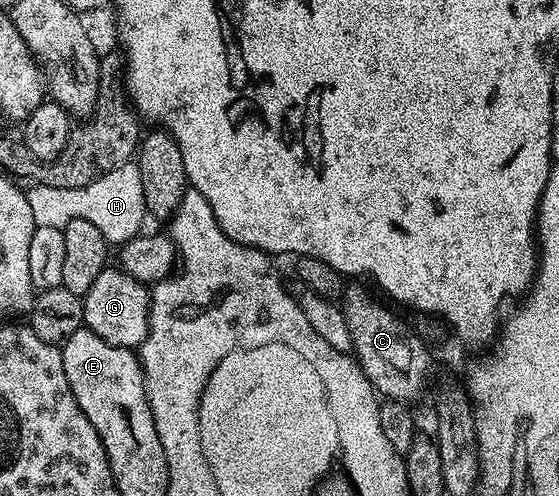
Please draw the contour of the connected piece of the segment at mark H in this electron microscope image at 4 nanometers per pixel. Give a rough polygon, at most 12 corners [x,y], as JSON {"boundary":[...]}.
{"boundary":[[133,160],[83,188],[28,187],[34,226],[91,220],[113,248],[142,233]]}

